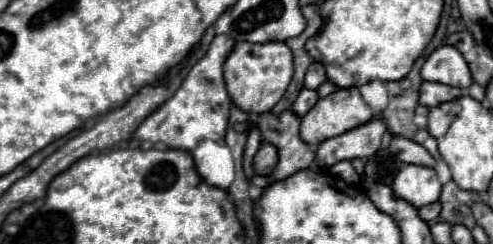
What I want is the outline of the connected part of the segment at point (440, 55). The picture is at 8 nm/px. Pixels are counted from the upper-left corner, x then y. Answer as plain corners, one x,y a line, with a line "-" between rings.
439,46
433,50
421,68
421,76
423,80
457,88
469,88
473,84
467,62
453,46

